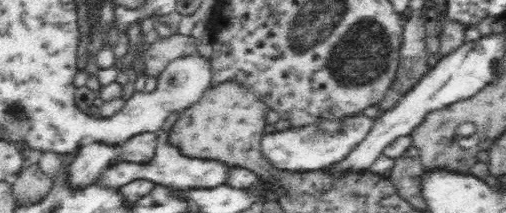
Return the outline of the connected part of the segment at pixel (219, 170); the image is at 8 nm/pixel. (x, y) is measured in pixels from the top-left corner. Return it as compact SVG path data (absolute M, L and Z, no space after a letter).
M159 129L159 131L155 131L154 133L155 149L151 161L147 161L147 163L120 161L117 165L109 167L104 171L102 177L96 181L99 184L105 184L105 186L120 188L131 180L143 178L149 179L163 187L168 187L172 191L182 192L191 188L212 188L223 185L235 168L219 159L198 159L197 157L183 154L181 148L169 140L168 132Z

